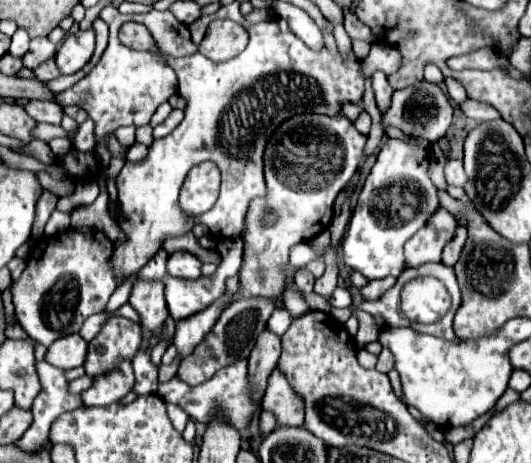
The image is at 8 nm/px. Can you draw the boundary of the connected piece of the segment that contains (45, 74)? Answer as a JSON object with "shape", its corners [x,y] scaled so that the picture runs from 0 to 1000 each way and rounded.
{"shape":[[[90,127],[90,132],[83,132],[75,145],[68,145],[68,149],[60,149],[64,153],[64,162],[68,162],[68,171],[75,171],[75,175],[98,175],[98,171],[105,171],[113,158],[105,153],[105,140],[102,140],[102,127]]]}

